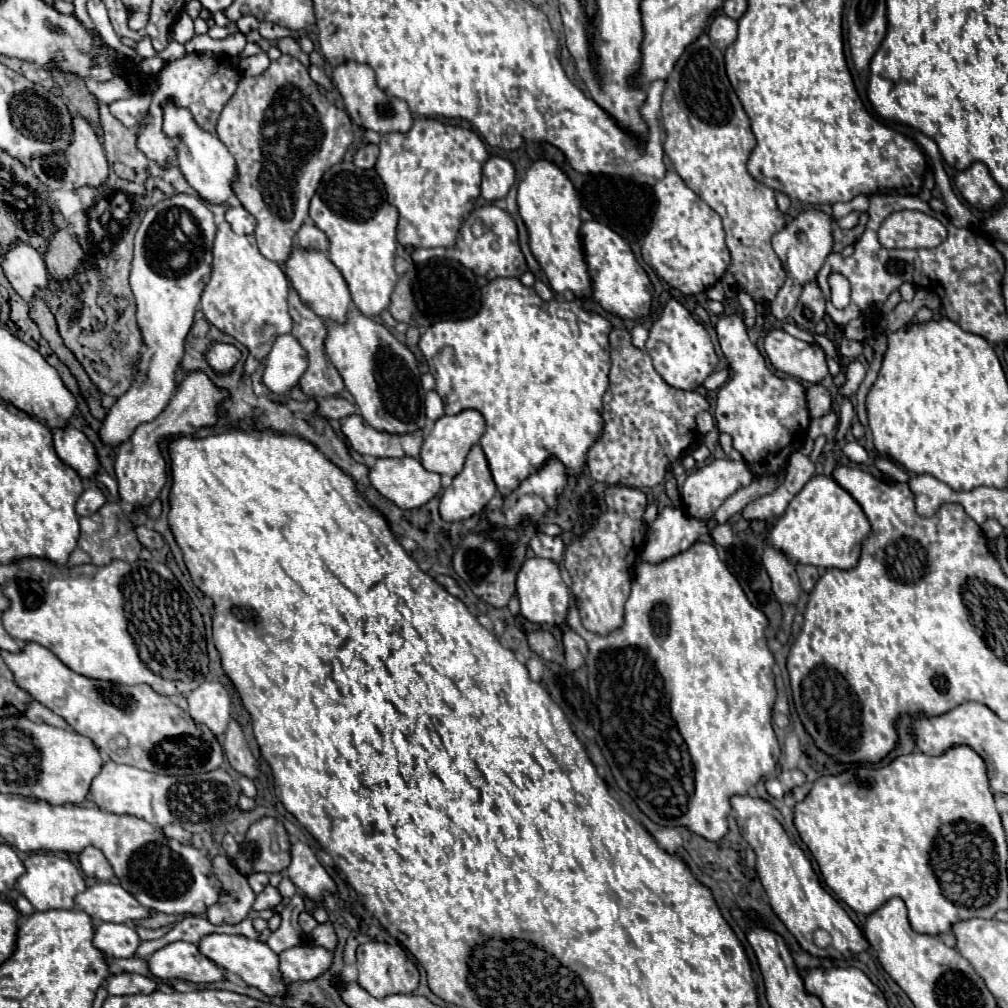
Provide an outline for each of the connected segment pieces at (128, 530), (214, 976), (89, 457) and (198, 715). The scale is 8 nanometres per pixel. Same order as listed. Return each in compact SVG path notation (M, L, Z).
M107 502L103 508L99 508L99 512L95 512L95 516L79 518L79 526L81 526L81 536L79 536L77 548L69 556L67 566L77 566L77 564L103 566L103 564L109 564L111 560L131 562L131 560L139 558L141 544L135 536L135 528L133 528L131 520L127 518L125 510L121 508L121 504Z
M173 942L147 958L149 970L155 978L181 978L193 984L213 984L225 980L225 970L203 956L197 944Z
M73 426L53 430L53 444L55 450L59 452L59 458L67 466L75 468L81 478L91 478L95 472L99 472L99 460L95 448L81 430Z
M203 682L187 694L189 716L207 726L215 736L223 734L231 716L231 698L221 682Z

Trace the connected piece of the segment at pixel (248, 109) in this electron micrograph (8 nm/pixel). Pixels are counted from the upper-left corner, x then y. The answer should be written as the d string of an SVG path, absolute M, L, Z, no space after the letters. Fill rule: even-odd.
M281 56L259 76L241 76L235 96L225 104L217 120L217 136L229 148L237 162L239 180L233 184L233 192L241 206L257 220L255 238L265 258L283 264L291 252L293 236L309 218L309 202L319 186L319 180L327 168L343 160L349 144L353 142L351 120L345 110L321 98L319 86L311 80L309 70L293 56Z

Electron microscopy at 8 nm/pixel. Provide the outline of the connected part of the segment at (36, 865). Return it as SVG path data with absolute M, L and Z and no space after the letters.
M51 852L31 854L23 864L27 870L23 876L19 876L17 884L19 884L21 894L35 906L35 910L51 910L51 908L71 910L75 908L75 896L87 888L83 876L75 868L75 864L67 858L59 858Z

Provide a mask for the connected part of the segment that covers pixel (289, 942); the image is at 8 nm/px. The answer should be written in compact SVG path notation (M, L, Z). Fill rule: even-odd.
M295 894L289 904L283 908L281 912L281 926L279 930L275 930L269 940L267 940L267 946L273 950L273 952L283 952L287 948L293 948L293 946L299 946L301 942L307 940L307 934L301 930L299 922L297 922L297 916L305 910L305 902L303 902L303 896L301 894Z

